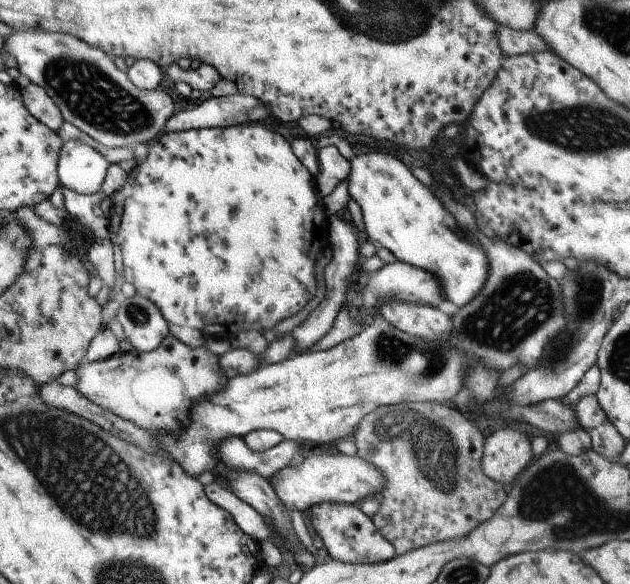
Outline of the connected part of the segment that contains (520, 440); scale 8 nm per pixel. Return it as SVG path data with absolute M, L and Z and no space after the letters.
M498 429L483 441L480 471L508 487L533 459L530 439L516 429Z

